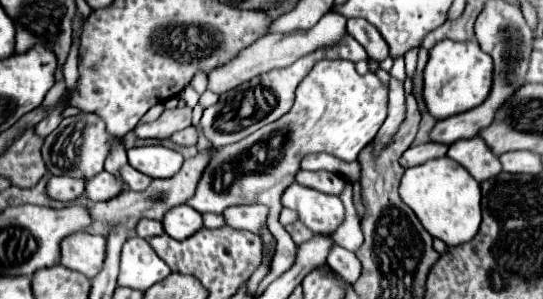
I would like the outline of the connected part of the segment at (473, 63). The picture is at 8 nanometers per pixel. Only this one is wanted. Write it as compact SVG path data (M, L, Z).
M452 39L438 41L430 49L430 59L424 69L424 101L428 113L434 119L446 119L468 109L482 105L492 89L492 73L494 63L490 55L486 55L476 41L458 43Z

